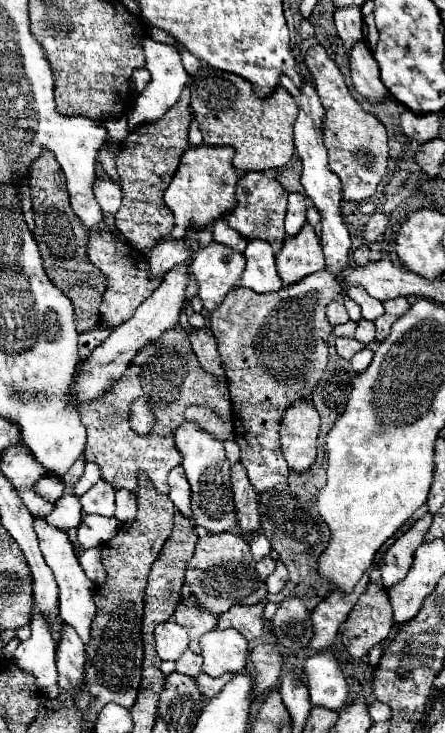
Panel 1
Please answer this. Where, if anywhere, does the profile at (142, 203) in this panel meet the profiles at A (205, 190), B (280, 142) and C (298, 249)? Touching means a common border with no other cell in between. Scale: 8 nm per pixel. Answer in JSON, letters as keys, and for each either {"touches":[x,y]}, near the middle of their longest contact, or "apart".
{"A":{"touches":[167,188]},"B":{"touches":[189,102]},"C":"apart"}

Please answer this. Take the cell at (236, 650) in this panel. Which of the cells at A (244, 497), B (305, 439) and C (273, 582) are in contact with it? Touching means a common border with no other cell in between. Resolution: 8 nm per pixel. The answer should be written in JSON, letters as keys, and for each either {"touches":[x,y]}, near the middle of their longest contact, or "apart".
{"A":"apart","B":"apart","C":"apart"}

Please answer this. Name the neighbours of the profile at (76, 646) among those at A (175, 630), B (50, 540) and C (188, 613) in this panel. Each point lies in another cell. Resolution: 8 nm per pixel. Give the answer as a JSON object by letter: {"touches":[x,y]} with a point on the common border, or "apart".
{"A":"apart","B":{"touches":[74,630]},"C":"apart"}

